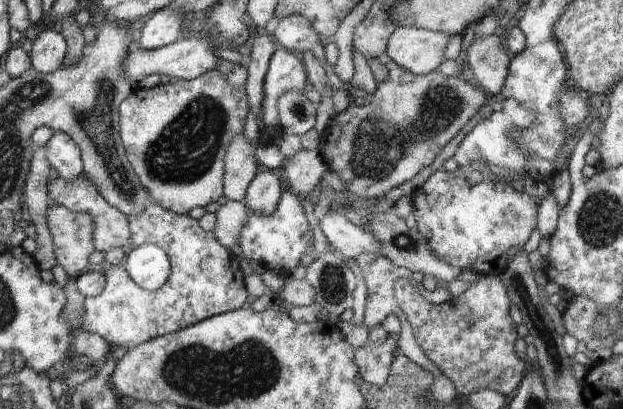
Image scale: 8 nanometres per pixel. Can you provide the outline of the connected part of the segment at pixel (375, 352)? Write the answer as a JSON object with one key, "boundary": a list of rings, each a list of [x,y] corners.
{"boundary":[[[388,335],[384,342],[368,341],[362,348],[353,348],[354,362],[359,368],[360,376],[370,384],[382,388],[390,376],[392,363],[398,345],[395,336]]]}

